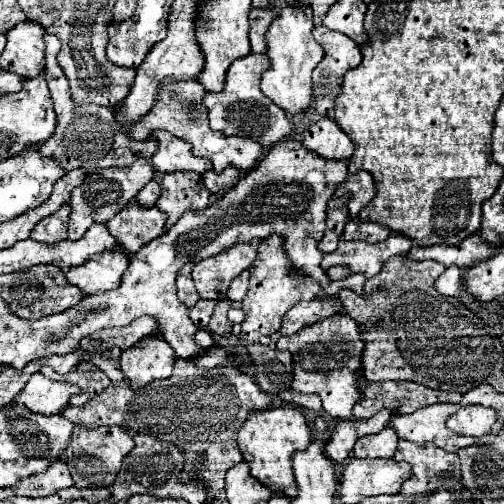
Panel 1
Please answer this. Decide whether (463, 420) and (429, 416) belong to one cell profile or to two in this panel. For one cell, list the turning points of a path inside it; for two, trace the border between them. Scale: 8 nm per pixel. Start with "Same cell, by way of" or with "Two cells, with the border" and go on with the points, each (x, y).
Two cells, with the border (459, 408), (459, 411), (457, 413), (454, 413), (454, 415), (452, 415), (446, 421), (446, 425), (452, 431), (454, 431), (454, 433), (460, 435)

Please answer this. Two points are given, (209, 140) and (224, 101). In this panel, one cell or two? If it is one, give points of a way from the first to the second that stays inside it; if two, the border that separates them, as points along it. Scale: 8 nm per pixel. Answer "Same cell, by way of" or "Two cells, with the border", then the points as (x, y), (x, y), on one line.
Two cells, with the border (207, 92), (203, 102), (208, 110), (209, 126), (214, 131), (227, 136), (253, 139), (265, 150)

